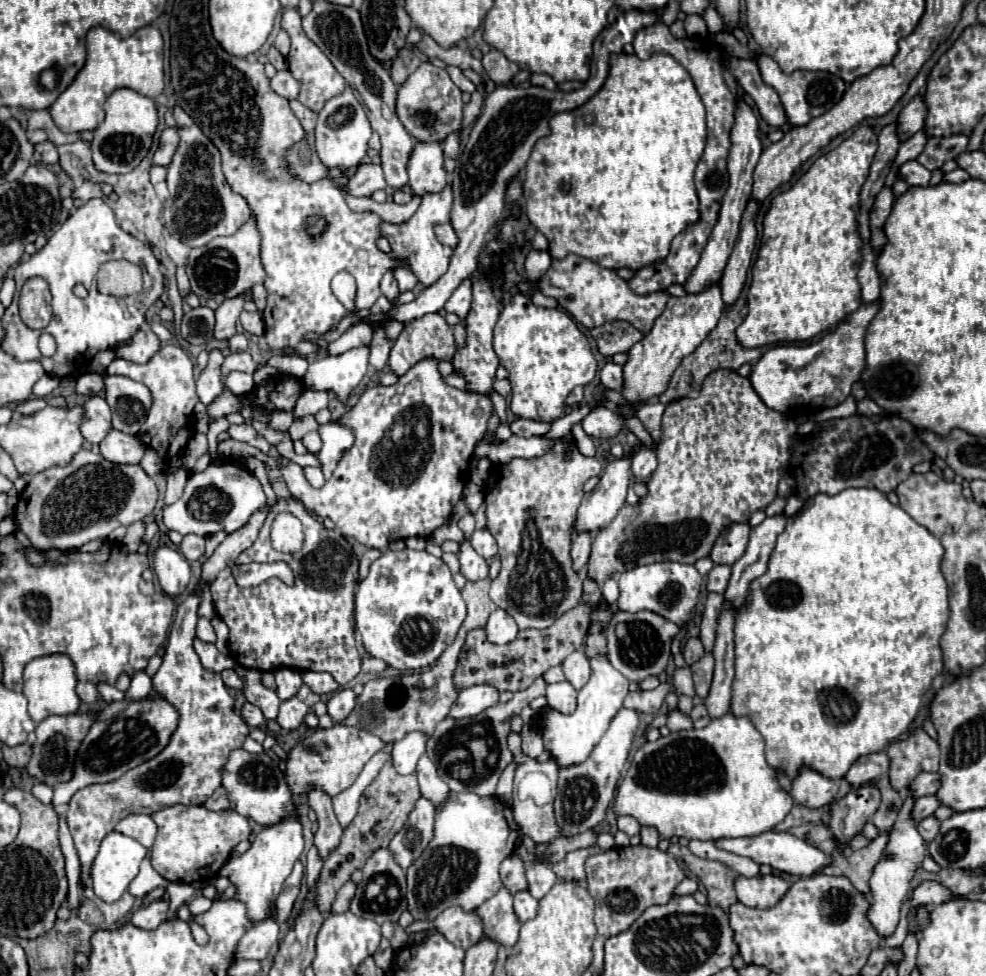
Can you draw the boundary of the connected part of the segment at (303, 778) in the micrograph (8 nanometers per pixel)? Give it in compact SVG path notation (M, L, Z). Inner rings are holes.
M337 723L329 729L317 727L309 737L305 737L301 743L297 743L287 753L285 781L295 797L307 797L307 791L311 791L311 783L315 783L315 787L323 787L323 791L327 791L327 795L335 797L355 783L363 765L383 745L385 743L379 737L375 737L363 729L357 729L357 727L347 727L341 723Z

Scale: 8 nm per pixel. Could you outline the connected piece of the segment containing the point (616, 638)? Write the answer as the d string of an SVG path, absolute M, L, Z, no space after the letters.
M617 611L607 629L607 657L611 665L629 681L641 681L647 675L659 675L671 657L671 639L679 631L675 623L653 611Z

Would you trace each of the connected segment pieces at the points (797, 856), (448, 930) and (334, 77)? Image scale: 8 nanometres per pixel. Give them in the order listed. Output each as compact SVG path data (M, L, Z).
M765 831L757 837L745 837L745 839L717 839L715 847L735 853L735 855L743 855L753 859L759 865L771 865L775 871L783 871L789 875L799 875L799 877L807 877L813 875L817 871L821 871L823 865L829 863L829 857L815 849L813 845L809 845L805 839L799 839L791 833L775 833L775 831Z
M449 907L441 911L435 921L435 929L441 931L453 945L467 949L477 943L483 935L483 925L479 923L479 915L475 911L463 911L461 907Z
M287 9L283 13L283 19L281 19L281 27L291 35L291 51L287 55L287 63L289 63L289 71L295 75L295 79L299 79L299 85L301 85L301 91L299 91L299 101L309 107L311 111L319 113L323 109L323 105L339 95L343 89L345 89L345 79L339 77L339 73L335 71L333 63L327 59L327 55L303 33L301 27L295 27L293 25L293 11L295 9Z

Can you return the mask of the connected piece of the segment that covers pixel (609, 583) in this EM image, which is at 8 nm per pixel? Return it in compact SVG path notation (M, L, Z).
M609 577L605 583L603 583L603 595L607 599L609 605L615 605L617 599L619 599L619 587L617 587L617 581L613 577Z

